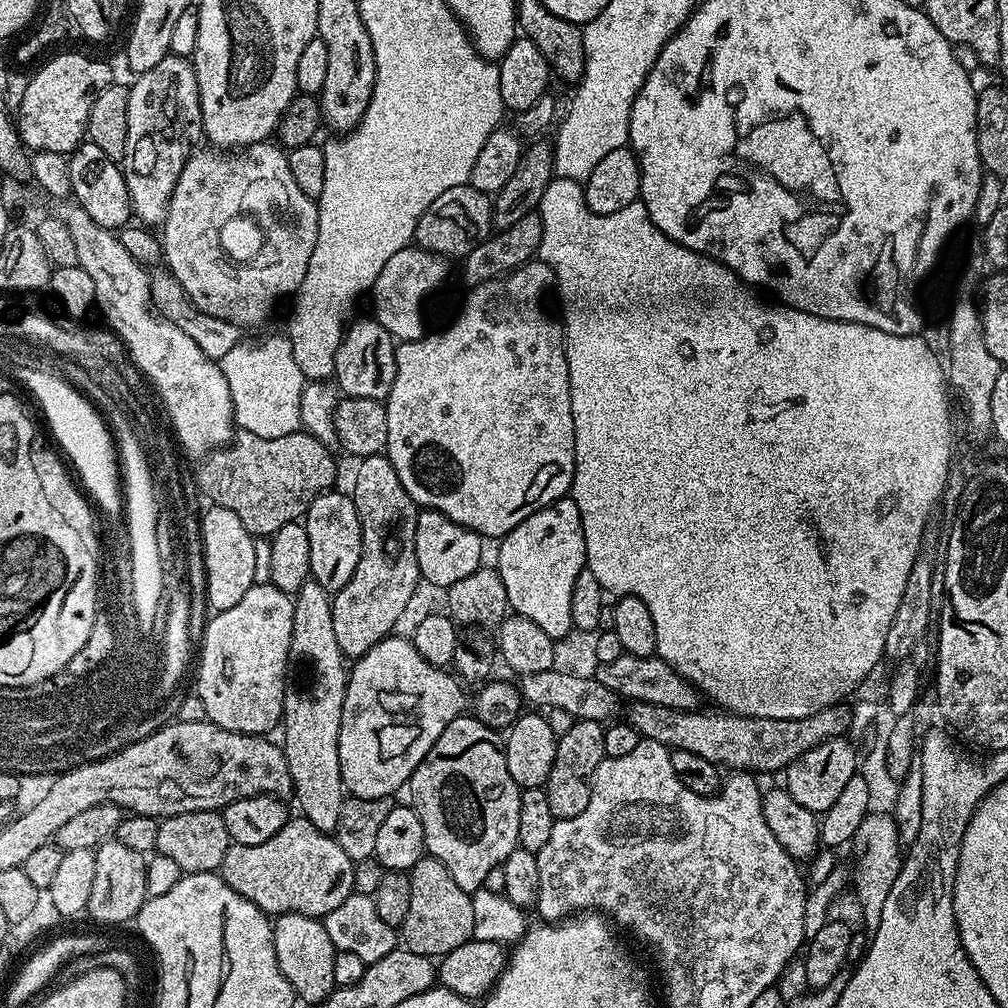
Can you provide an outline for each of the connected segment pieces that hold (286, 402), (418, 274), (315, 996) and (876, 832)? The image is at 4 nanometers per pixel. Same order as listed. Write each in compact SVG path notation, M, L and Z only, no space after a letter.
M287 335L268 336L261 344L239 342L218 363L230 386L232 415L243 431L258 434L258 438L282 438L301 431L300 403L306 381L294 362Z
M409 246L394 254L394 258L386 262L382 274L378 274L370 289L372 304L376 307L374 318L396 342L421 340L428 335L428 307L432 304L432 295L443 286L448 276L448 264L445 257L419 246Z
M297 912L279 913L272 925L272 937L278 966L282 974L286 974L286 982L290 982L293 993L299 999L301 996L308 1006L314 1006L336 991L334 958L337 951L334 942L330 942L330 934L326 934L323 919Z
M876 812L867 815L852 837L850 848L856 851L854 888L856 884L856 900L864 915L863 927L874 930L882 918L882 906L886 906L886 898L890 898L890 890L898 878L902 863L902 841L893 817Z

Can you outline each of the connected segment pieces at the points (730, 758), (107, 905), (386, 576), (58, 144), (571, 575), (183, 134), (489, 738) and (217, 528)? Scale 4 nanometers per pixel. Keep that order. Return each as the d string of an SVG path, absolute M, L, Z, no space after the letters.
M641 700L631 701L627 707L627 723L631 724L643 739L665 744L669 750L690 750L706 758L706 762L724 770L743 770L753 774L776 772L779 768L780 771L787 769L789 764L806 754L806 750L814 750L814 746L827 740L841 739L849 731L852 718L852 708L844 708L843 703L832 704L829 708L797 720L754 718L716 712L712 714L702 710L683 712L677 708Z
M109 838L95 849L94 887L90 889L90 902L87 915L92 915L100 924L124 924L135 921L140 908L148 899L146 890L146 856L145 853L130 850L114 838Z
M387 455L365 456L359 461L356 477L352 480L350 495L354 502L354 510L358 510L358 522L362 526L362 554L358 558L358 566L354 566L354 575L342 590L332 597L332 617L334 618L334 634L338 641L338 650L346 658L359 658L370 651L375 644L393 635L396 623L404 616L416 587L421 587L418 570L418 550L414 550L414 530L418 526L416 513L418 505L406 494L406 486L398 479L398 473L389 462Z
M60 52L53 60L48 60L28 80L24 93L20 96L20 117L14 123L19 131L20 141L32 152L75 152L79 144L85 143L88 131L88 111L94 106L94 98L113 83L112 68L104 60L91 60L80 52Z
M570 498L555 500L542 510L530 514L499 541L494 567L506 586L509 609L522 618L530 618L558 641L573 631L570 618L570 590L574 578L586 567L586 542L578 506Z
M171 54L164 56L154 70L139 73L133 80L128 88L124 181L135 219L144 226L160 226L174 186L204 136L198 82L191 59Z
M461 714L452 719L450 726L446 726L446 730L442 730L438 742L434 742L434 746L430 746L426 758L422 758L422 762L418 762L418 766L406 788L407 791L412 791L413 801L411 800L411 803L422 822L422 834L424 835L427 855L433 856L438 862L442 862L442 866L446 866L446 870L450 870L450 878L454 878L454 882L458 882L458 886L462 886L462 890L471 894L482 888L486 882L486 874L490 874L490 870L501 867L507 856L518 847L520 843L518 838L518 802L522 789L516 785L514 778L510 778L510 770L506 766L506 758L504 757L504 740L501 733L495 728L488 728L474 715Z
M215 506L209 507L209 509L208 513L203 513L200 521L200 537L203 540L202 551L206 585L208 584L208 604L212 607L211 611L217 613L222 610L230 610L230 606L238 606L238 602L242 602L242 594L246 594L246 590L250 590L256 583L254 538L248 533L246 526L242 526L242 521L238 518L238 514L234 514L234 510Z

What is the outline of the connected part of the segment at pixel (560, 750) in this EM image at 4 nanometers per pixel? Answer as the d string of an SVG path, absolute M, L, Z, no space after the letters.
M576 720L569 724L572 725L565 732L559 733L556 753L554 754L554 766L550 766L550 778L546 785L546 791L550 798L550 810L556 815L557 820L574 818L574 814L582 814L582 810L586 810L586 802L590 802L590 794L592 793L592 775L597 766L606 758L602 746L605 725L601 721Z

